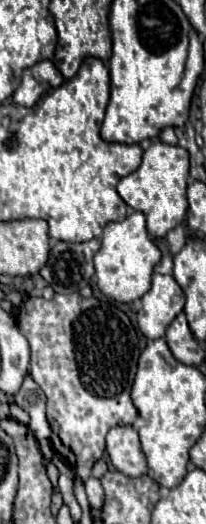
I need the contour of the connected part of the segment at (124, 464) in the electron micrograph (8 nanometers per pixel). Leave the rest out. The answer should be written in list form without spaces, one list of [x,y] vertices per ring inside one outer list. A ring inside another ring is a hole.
[[[115,426],[107,434],[107,454],[111,458],[111,464],[131,476],[143,476],[149,472],[147,468],[147,458],[141,450],[139,434],[133,426]]]

